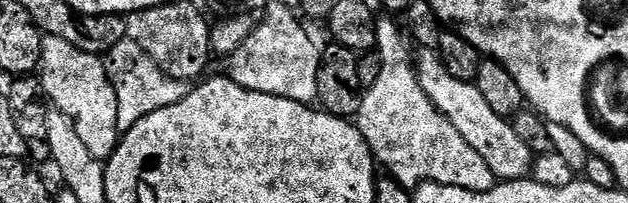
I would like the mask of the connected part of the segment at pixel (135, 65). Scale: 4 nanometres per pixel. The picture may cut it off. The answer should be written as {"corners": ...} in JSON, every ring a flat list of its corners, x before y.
{"corners":[[130,39,110,49,105,55,105,64,107,78,117,91,117,123,123,131,132,129,137,122,145,119,145,115,161,111,161,107,173,107,173,103,185,99,189,91,188,82,165,75,165,71,161,71,161,67,157,67,153,59,149,59,149,55,145,55,145,51,141,51,141,47]]}

